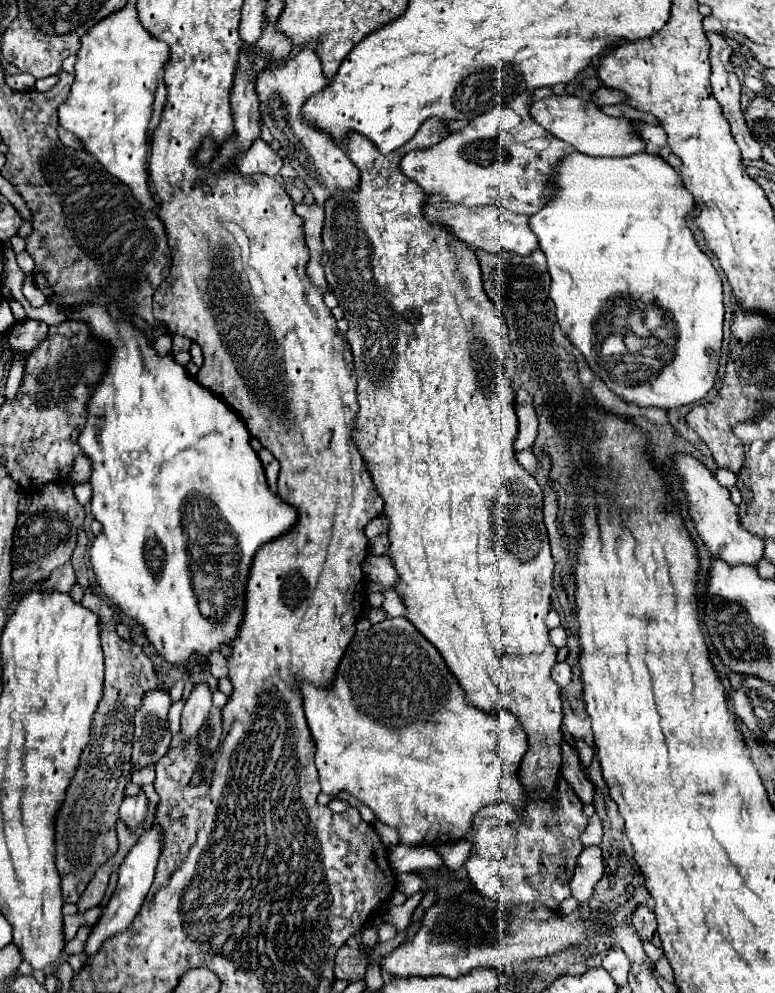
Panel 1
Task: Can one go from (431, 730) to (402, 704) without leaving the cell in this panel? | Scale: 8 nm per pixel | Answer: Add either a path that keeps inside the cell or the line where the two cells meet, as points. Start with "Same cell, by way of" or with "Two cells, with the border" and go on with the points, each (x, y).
Same cell, by way of (415, 719)

